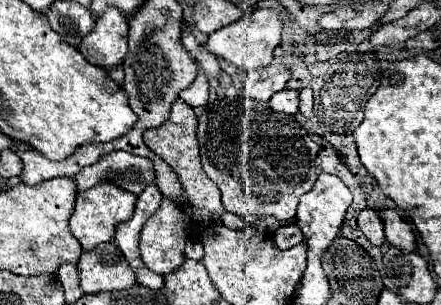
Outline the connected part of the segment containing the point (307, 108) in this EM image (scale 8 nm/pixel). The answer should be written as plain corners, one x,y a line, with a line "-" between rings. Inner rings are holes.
303,88
301,90
301,106
299,106
299,112
305,118
311,118
313,116
313,92
311,92
311,88

